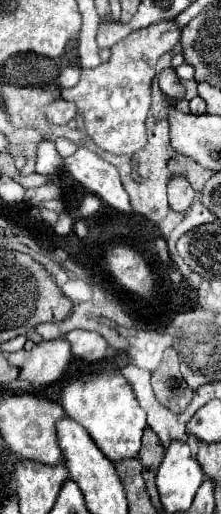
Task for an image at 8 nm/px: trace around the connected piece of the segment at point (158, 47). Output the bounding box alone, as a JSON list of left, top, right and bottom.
[62,19,182,155]

